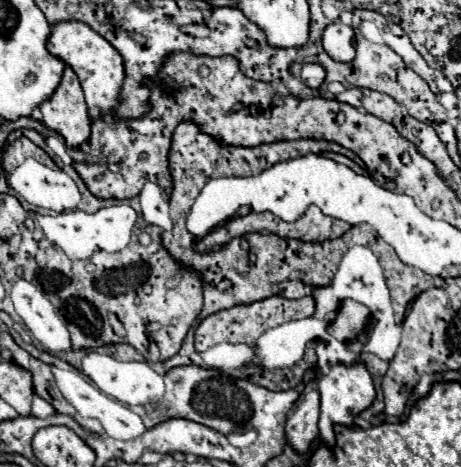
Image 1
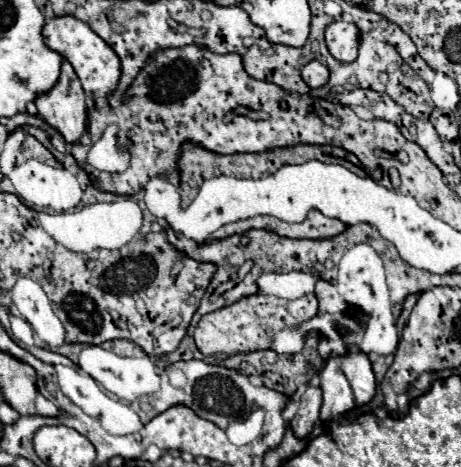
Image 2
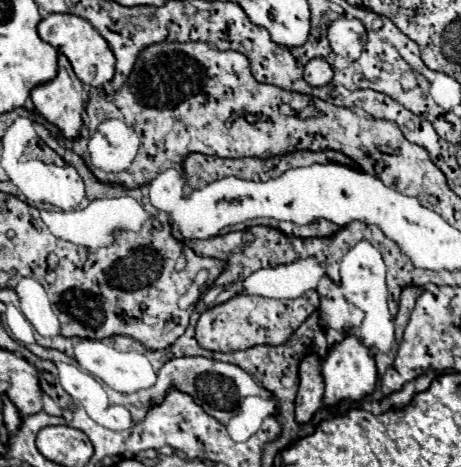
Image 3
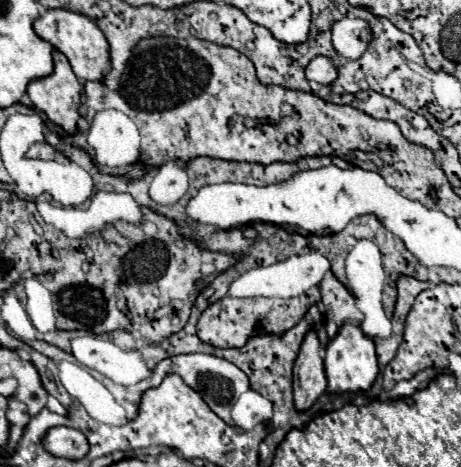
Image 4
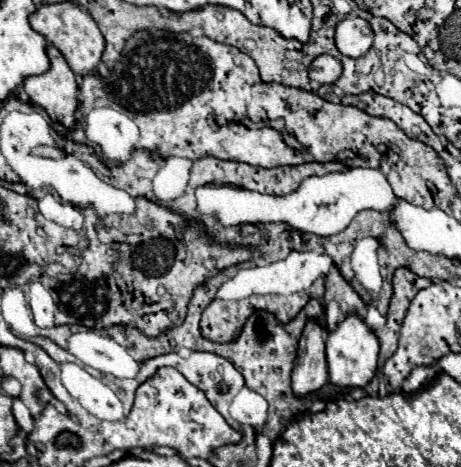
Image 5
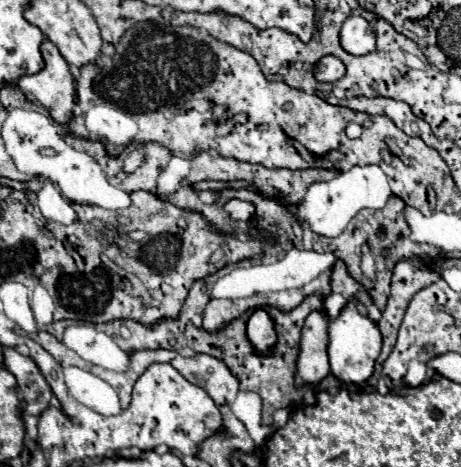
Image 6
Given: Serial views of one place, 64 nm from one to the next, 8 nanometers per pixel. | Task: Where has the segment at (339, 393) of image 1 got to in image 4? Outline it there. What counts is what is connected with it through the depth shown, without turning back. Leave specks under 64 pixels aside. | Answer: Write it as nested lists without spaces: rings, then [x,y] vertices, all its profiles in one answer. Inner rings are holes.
[[[344,324],[342,330],[336,334],[334,340],[326,346],[326,356],[324,356],[324,372],[328,380],[328,392],[338,394],[338,392],[360,392],[360,390],[370,390],[376,376],[378,376],[378,360],[376,360],[376,350],[374,342],[360,332],[358,326]]]

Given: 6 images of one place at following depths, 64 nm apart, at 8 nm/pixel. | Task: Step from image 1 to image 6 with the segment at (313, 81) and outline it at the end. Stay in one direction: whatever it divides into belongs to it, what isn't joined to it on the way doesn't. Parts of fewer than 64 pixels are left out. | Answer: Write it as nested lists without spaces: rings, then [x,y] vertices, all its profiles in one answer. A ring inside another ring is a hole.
[[[324,56],[314,66],[314,78],[318,82],[336,82],[344,76],[344,72],[346,72],[346,68],[344,68],[342,60],[338,60],[336,56]]]

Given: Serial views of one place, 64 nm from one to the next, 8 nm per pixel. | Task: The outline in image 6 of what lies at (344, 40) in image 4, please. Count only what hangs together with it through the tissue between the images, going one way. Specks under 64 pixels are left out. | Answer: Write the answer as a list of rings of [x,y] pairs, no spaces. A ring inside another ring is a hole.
[[[348,16],[340,28],[340,46],[354,56],[376,50],[376,34],[362,16]]]

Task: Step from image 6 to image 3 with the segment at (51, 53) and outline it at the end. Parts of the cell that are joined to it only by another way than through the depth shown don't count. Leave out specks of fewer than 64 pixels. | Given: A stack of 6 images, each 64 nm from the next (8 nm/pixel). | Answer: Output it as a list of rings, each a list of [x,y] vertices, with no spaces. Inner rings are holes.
[[[58,56],[58,76],[48,84],[32,90],[32,102],[36,110],[70,140],[78,138],[82,128],[82,110],[86,104],[86,92],[66,56]]]

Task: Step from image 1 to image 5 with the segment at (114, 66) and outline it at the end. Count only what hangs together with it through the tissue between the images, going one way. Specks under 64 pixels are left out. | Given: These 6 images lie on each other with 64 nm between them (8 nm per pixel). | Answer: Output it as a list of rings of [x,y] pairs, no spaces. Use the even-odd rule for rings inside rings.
[[[72,2],[46,4],[30,16],[30,26],[64,54],[66,62],[70,64],[70,68],[76,74],[88,76],[88,74],[98,72],[98,64],[102,62],[102,52],[104,52],[106,40],[104,40],[102,32],[98,30],[96,22],[92,20],[92,16],[88,16],[88,12],[84,12],[78,4],[72,4]]]

